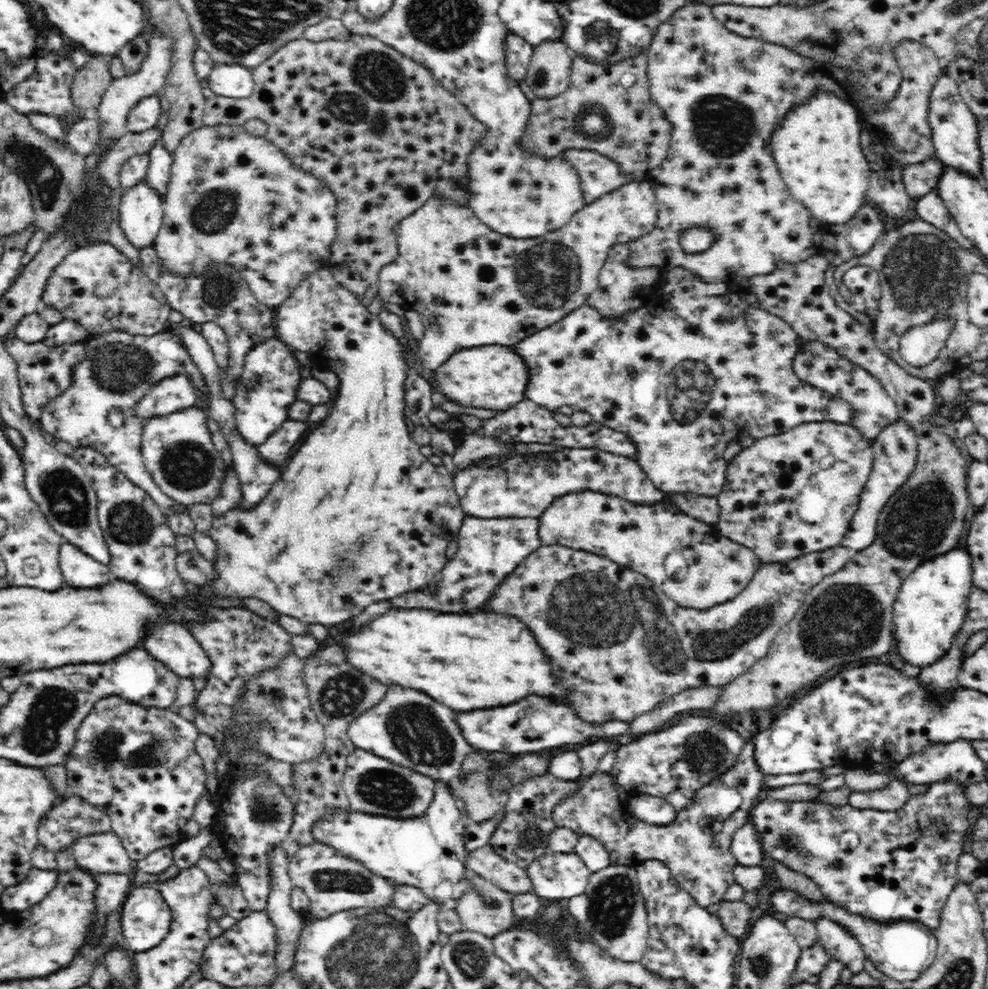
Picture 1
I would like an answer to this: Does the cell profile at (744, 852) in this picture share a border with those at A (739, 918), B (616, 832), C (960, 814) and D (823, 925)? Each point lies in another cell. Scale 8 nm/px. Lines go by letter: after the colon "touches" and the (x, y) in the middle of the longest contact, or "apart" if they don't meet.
A: apart
B: touches (731, 842)
C: touches (758, 837)
D: apart

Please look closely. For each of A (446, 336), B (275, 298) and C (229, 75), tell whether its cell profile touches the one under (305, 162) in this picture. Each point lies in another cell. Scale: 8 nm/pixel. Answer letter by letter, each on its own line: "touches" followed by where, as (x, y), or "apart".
A: touches (401, 219)
B: touches (317, 178)
C: touches (241, 97)

